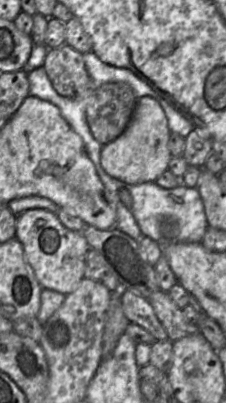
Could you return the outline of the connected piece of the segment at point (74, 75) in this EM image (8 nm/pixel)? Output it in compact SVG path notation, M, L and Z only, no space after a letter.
M67 44L49 48L43 67L59 95L76 100L84 106L87 124L97 142L104 146L124 132L137 102L132 88L127 83L111 82L95 85L87 73L83 54Z

